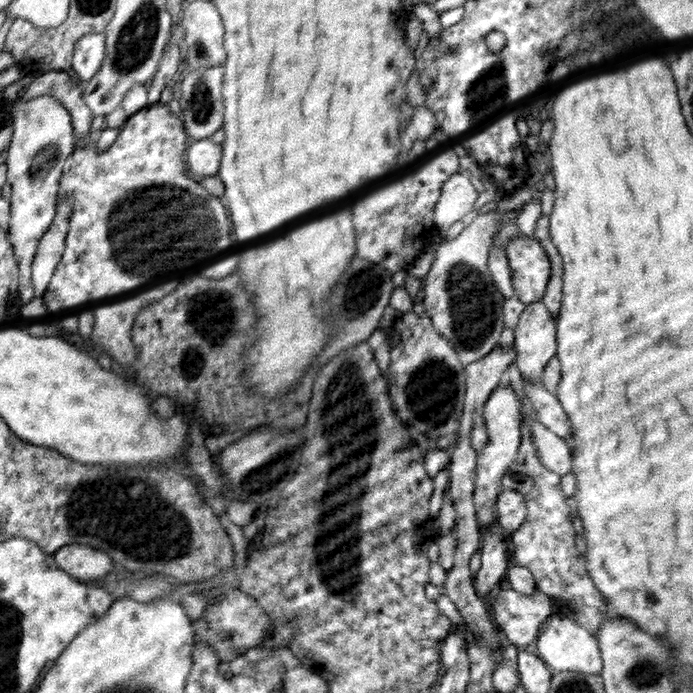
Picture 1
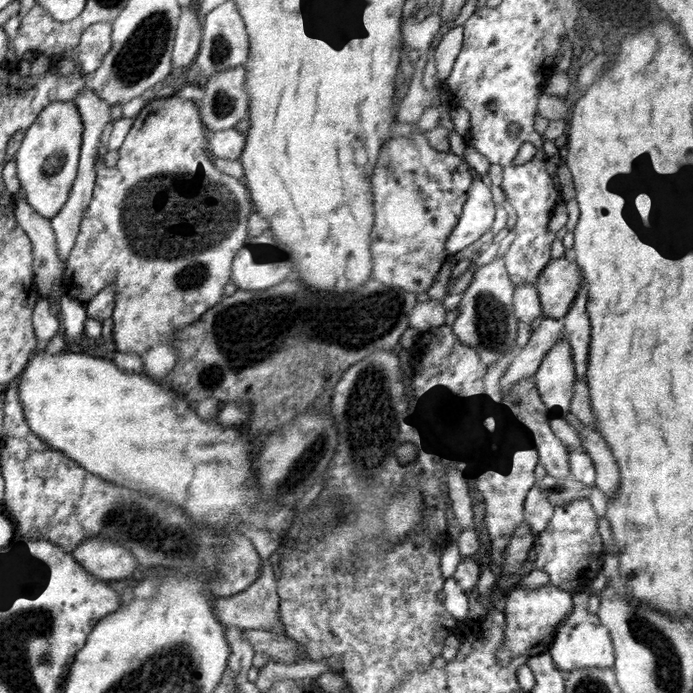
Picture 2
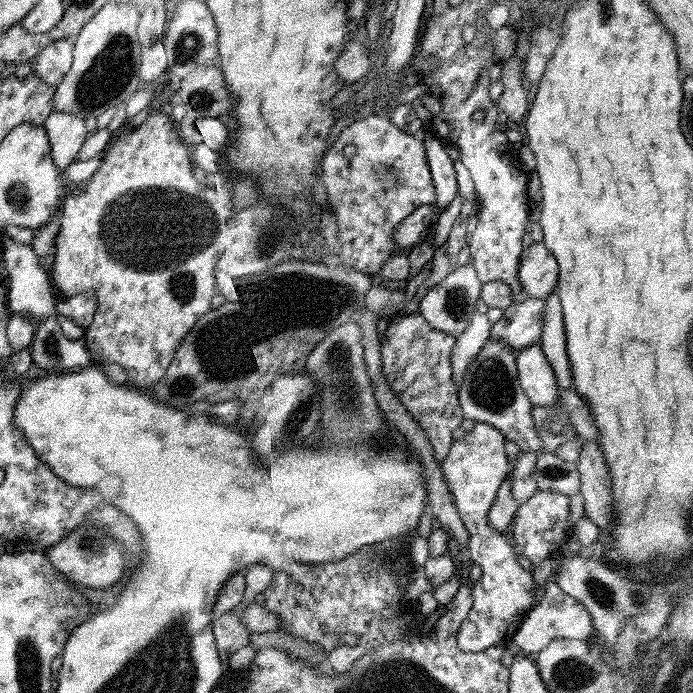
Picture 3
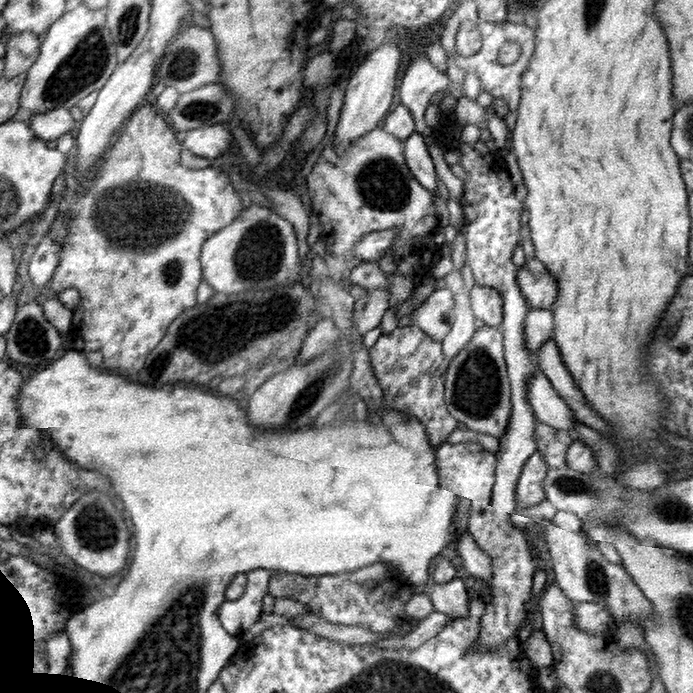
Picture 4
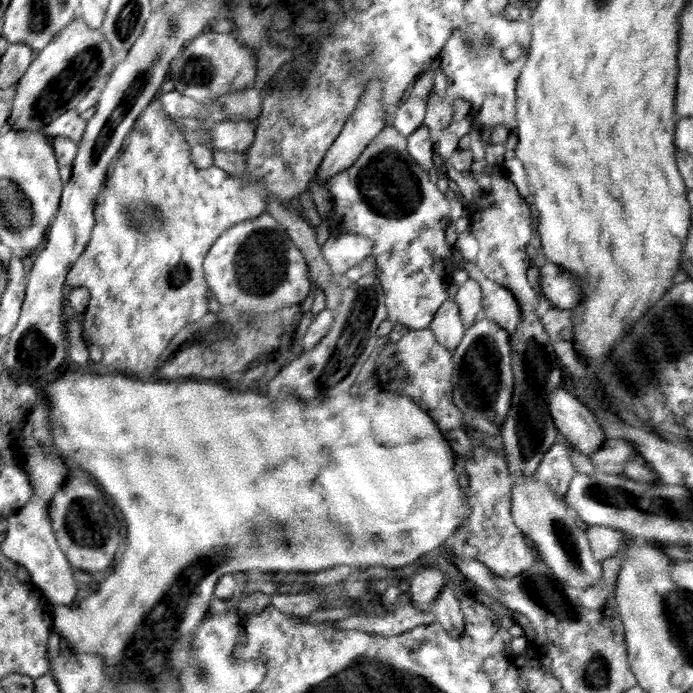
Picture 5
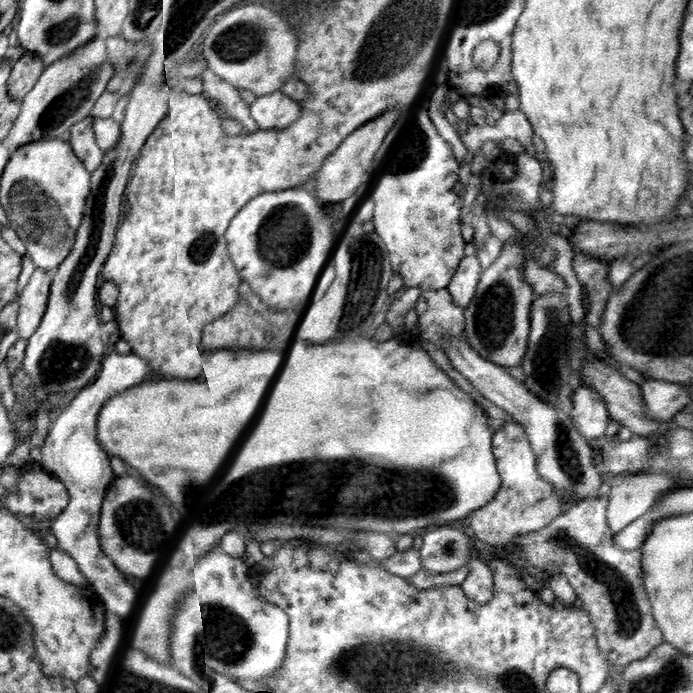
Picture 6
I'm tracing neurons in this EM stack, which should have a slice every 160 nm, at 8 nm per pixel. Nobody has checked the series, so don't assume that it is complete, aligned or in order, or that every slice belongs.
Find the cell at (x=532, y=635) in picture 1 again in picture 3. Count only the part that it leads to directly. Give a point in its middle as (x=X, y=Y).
(x=476, y=465)

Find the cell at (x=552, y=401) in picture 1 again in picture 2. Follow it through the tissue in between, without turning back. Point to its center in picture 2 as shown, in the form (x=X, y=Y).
(x=608, y=479)

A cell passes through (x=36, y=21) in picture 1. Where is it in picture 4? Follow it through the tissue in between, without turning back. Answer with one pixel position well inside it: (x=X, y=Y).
(x=38, y=3)

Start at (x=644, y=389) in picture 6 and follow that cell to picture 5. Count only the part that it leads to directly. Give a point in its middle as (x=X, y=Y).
(x=615, y=455)

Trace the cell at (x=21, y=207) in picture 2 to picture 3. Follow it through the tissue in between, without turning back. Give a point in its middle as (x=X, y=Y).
(x=30, y=293)

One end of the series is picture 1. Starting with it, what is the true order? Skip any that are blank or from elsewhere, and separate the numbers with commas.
1, 2, 3, 4, 5, 6

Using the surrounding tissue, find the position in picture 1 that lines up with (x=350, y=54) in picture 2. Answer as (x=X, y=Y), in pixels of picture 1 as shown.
(x=328, y=62)

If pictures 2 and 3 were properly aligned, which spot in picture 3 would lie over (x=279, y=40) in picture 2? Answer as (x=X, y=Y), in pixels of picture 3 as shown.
(x=249, y=28)

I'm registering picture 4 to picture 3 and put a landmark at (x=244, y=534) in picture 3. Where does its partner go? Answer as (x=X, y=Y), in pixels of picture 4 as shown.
(x=250, y=524)

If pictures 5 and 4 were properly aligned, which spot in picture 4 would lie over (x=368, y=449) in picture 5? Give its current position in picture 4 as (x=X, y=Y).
(x=358, y=447)

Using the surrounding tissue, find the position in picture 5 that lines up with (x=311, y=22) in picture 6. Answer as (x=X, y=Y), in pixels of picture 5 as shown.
(x=277, y=50)

